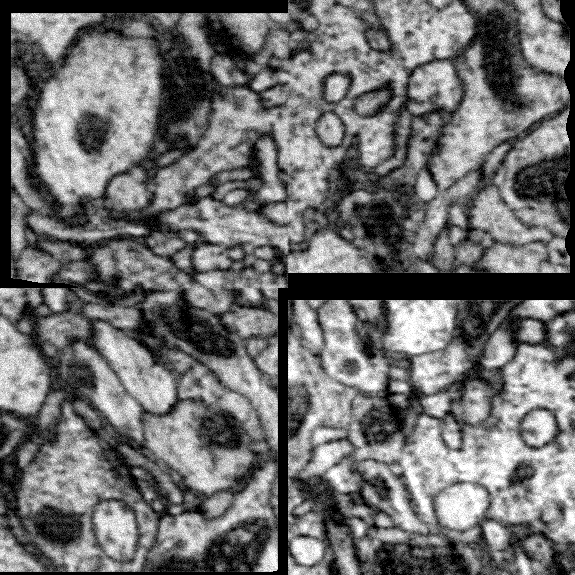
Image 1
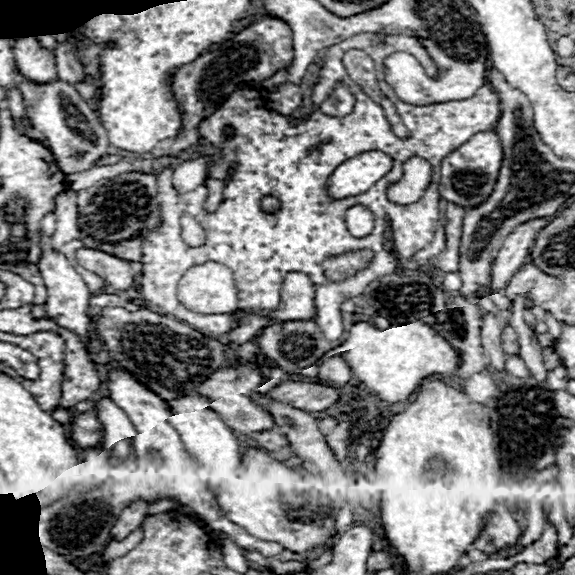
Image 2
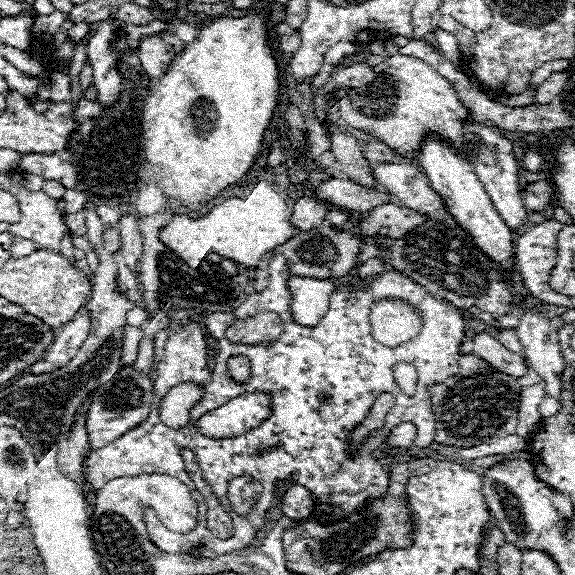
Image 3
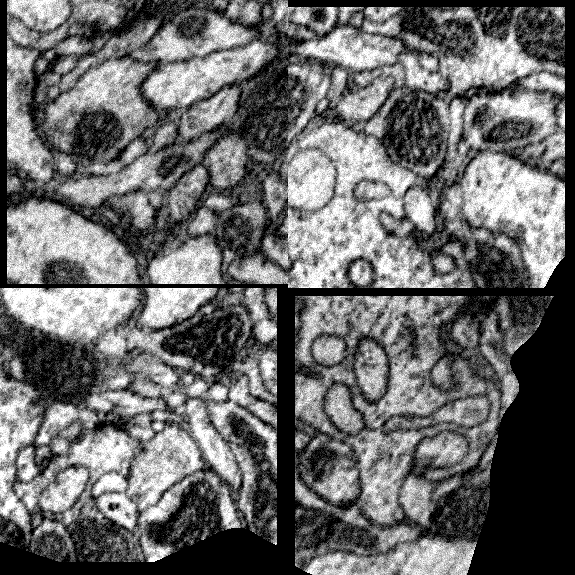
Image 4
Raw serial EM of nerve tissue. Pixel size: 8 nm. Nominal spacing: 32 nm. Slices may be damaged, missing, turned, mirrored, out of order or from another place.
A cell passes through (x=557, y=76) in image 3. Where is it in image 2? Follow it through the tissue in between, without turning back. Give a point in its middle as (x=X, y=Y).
(x=132, y=518)

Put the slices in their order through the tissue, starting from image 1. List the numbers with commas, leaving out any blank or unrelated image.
1, 4, 2, 3

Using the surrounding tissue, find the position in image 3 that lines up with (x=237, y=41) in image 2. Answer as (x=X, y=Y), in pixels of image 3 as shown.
(x=338, y=562)

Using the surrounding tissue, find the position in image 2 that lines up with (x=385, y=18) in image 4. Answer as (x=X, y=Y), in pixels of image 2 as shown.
(x=27, y=284)

